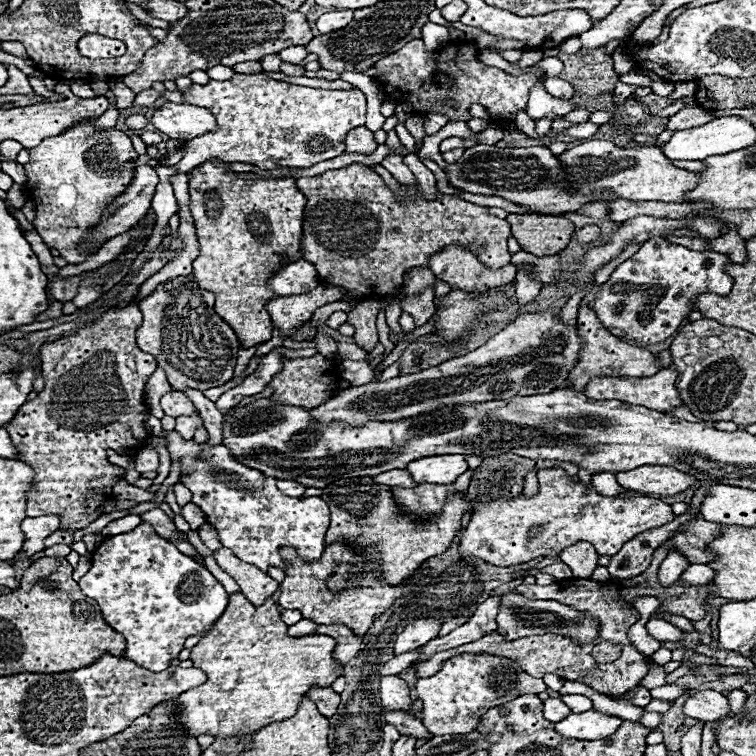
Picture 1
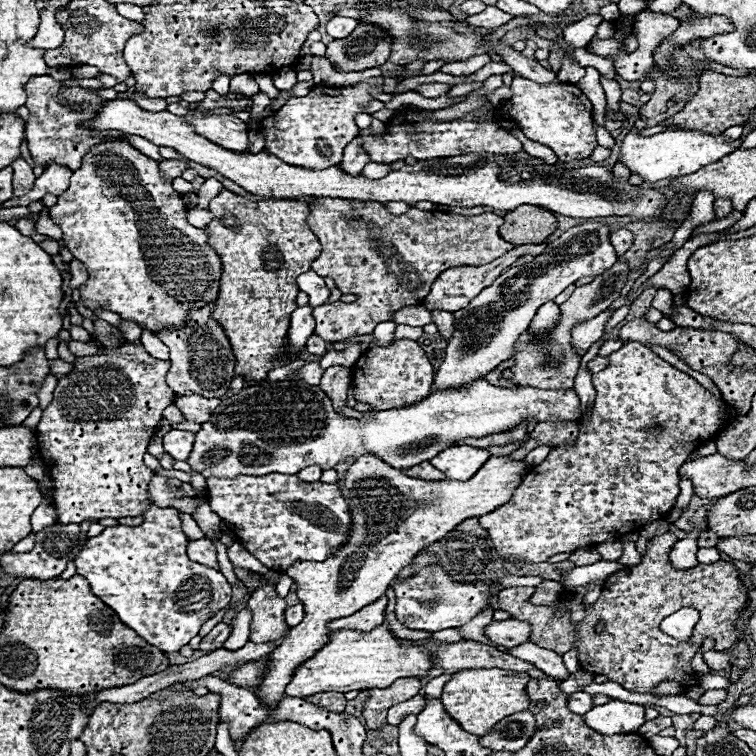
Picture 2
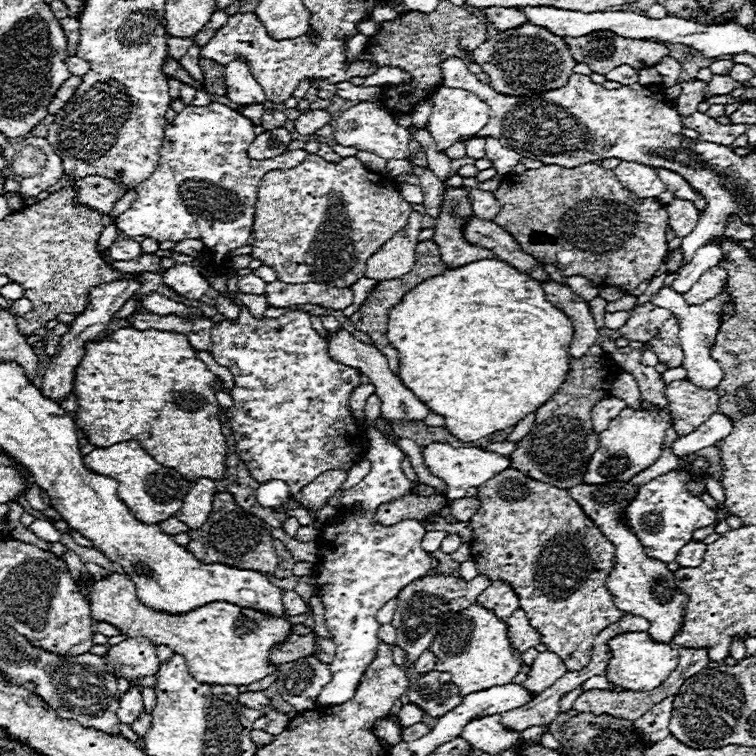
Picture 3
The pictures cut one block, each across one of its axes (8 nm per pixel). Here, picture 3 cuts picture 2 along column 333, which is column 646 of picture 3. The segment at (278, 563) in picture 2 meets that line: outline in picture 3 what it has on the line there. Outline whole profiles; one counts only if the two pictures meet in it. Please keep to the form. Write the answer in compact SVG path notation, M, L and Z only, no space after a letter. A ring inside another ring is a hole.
M682 470L666 472L652 482L638 488L638 494L632 498L632 502L626 506L626 522L644 546L644 552L660 562L674 562L680 548L686 546L692 540L692 532L698 528L706 528L714 524L718 518L716 514L692 492L688 490L690 474Z

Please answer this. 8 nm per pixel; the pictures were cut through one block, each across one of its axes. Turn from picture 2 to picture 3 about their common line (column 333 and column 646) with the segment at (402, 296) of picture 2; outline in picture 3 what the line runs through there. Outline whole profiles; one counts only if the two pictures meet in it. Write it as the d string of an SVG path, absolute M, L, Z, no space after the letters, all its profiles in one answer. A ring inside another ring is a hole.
M594 162L580 168L548 164L522 174L508 174L492 194L500 202L500 212L492 220L506 228L506 232L512 232L526 254L544 264L554 264L562 276L584 276L596 286L618 286L626 294L632 294L640 282L660 268L668 250L666 208L656 198L638 198L618 182L612 170L604 170ZM564 250L574 254L574 260L568 264L562 264L558 258ZM644 304L644 306L640 306L640 310L632 312L632 320L628 320L620 328L620 334L628 340L638 340L638 342L646 344L648 340L652 340L656 336L656 332L664 324L664 320L668 320L670 316L672 316L670 310L658 308L654 304Z

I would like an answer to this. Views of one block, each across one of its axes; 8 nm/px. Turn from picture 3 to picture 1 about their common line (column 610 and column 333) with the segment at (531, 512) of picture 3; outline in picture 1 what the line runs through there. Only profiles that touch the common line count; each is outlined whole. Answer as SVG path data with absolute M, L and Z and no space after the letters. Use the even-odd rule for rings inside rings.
M334 542L334 544L326 546L326 550L322 554L322 560L320 562L312 562L312 564L302 562L298 558L298 554L294 552L294 548L280 548L280 554L282 554L284 560L290 562L290 568L286 570L286 578L280 584L278 604L282 608L296 608L296 610L300 610L304 618L308 618L308 620L312 620L316 624L346 624L358 636L364 636L368 632L370 624L376 620L376 616L386 612L398 596L406 594L406 588L410 586L410 580L404 582L404 584L398 584L398 586L388 586L380 578L376 578L372 574L366 574L366 576L352 578L350 580L352 588L344 590L342 594L332 594L326 588L326 580L332 574L334 566L338 566L340 562L350 562L354 566L362 564L360 556L352 548L342 544L342 542Z

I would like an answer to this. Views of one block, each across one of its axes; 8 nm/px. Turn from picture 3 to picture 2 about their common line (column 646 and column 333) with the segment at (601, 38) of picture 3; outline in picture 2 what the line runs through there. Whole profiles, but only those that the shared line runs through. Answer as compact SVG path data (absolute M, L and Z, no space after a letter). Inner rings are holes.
M358 24L358 28L342 40L328 44L326 58L340 72L360 72L382 66L388 60L392 38L372 24Z

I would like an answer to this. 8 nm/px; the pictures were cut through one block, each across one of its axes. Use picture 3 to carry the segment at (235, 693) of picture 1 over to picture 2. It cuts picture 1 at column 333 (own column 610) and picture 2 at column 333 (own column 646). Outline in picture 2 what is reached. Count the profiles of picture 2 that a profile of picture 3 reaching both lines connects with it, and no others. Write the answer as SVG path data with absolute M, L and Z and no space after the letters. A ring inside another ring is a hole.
M380 624L370 632L336 630L330 642L318 650L308 662L304 662L286 686L286 696L306 698L316 692L350 692L368 688L388 688L398 678L414 676L422 678L432 670L434 652L422 644L402 644L396 640L388 626Z

